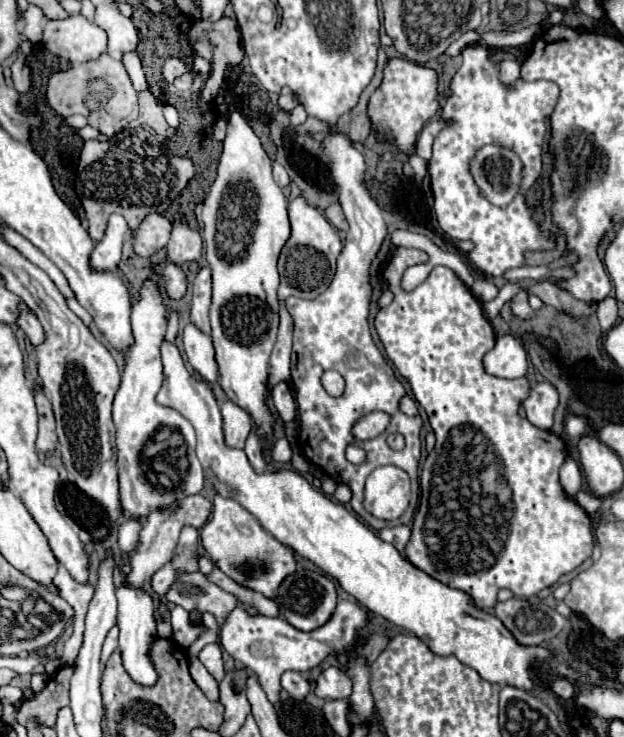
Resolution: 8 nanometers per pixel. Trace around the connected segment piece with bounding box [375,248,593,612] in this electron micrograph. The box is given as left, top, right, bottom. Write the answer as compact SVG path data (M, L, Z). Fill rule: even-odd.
M395 250L383 270L383 278L387 278L395 298L375 318L375 328L389 360L411 384L415 400L425 408L437 436L435 450L423 464L421 500L411 540L405 546L405 558L445 586L469 594L479 610L489 612L501 588L509 588L517 598L529 598L583 564L593 550L591 520L581 506L563 496L559 484L559 468L565 460L563 440L549 430L535 428L517 414L529 392L527 378L503 380L483 372L483 356L495 344L495 332L469 288L445 266L435 266L415 290L405 292L401 288L403 272L427 260L429 256L423 250Z

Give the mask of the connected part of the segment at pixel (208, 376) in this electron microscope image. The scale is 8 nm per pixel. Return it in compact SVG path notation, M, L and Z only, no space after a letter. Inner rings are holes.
M187 324L183 330L183 344L189 364L201 374L201 378L205 378L207 382L215 382L219 370L215 364L215 350L211 336L203 334L195 324Z

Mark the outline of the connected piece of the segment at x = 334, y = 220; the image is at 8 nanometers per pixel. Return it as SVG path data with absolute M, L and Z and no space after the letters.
M333 202L333 204L325 210L325 216L327 216L327 220L329 220L335 228L347 230L347 220L345 220L345 216L343 216L343 210L341 210L341 204L339 204L339 202Z

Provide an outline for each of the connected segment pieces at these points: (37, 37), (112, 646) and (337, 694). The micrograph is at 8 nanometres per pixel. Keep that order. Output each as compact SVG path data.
M29 6L29 10L23 14L23 20L25 20L25 26L23 26L23 34L33 42L41 42L41 36L43 36L43 26L45 26L45 16L43 12L39 12L39 8L35 6Z
M111 628L105 644L103 644L103 654L101 654L101 662L105 664L109 660L109 656L117 650L117 636L119 636L119 628Z
M329 668L325 670L319 680L317 680L317 688L315 694L319 698L325 700L335 700L335 698L349 698L353 692L353 682L351 678L339 670L339 668Z

